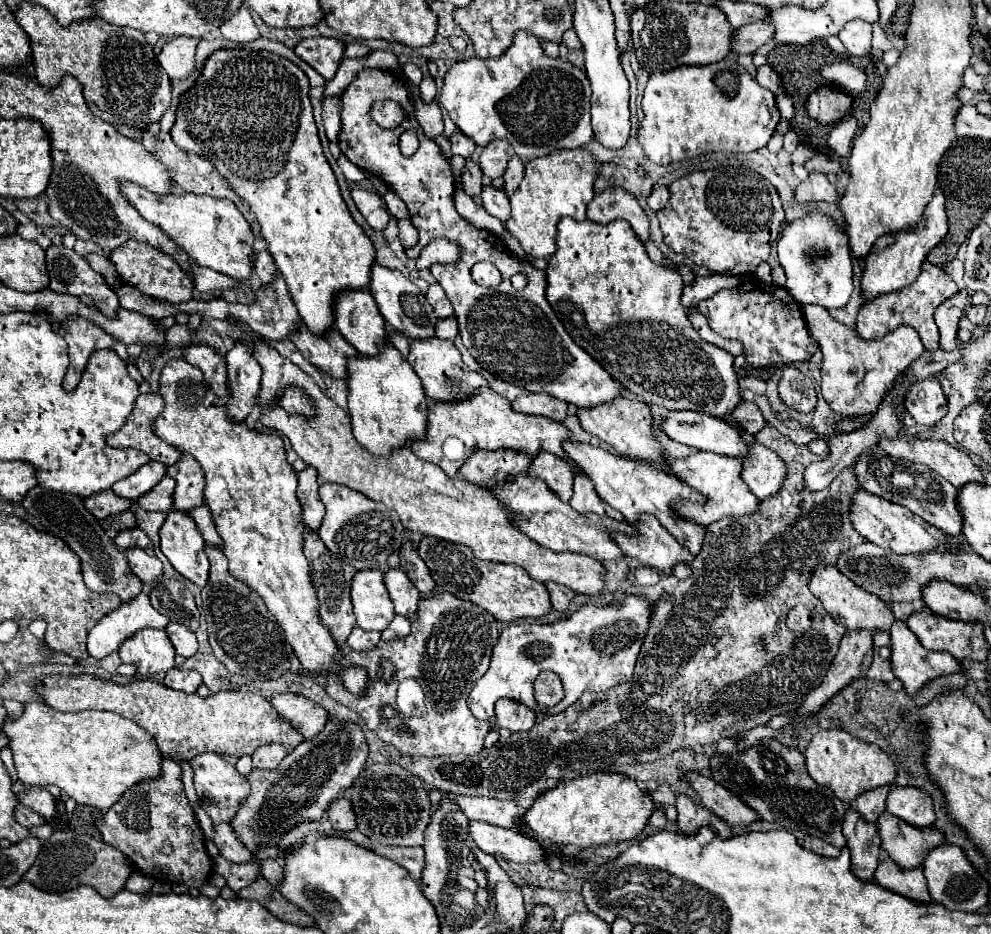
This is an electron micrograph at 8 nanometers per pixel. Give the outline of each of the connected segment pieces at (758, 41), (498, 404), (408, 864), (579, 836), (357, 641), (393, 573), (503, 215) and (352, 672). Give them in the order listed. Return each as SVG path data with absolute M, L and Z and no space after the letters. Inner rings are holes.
M755 22L735 30L733 36L733 52L737 54L753 54L759 46L767 44L775 34L775 26L769 22Z
M479 388L467 400L431 404L425 436L421 440L413 440L411 450L417 458L441 466L447 472L447 476L455 476L461 464L471 456L473 448L513 448L529 456L535 456L537 450L545 450L567 460L561 448L561 442L567 438L571 438L571 432L561 422L545 420L543 416L525 416L513 412L511 402L507 398L493 392L491 388Z
M369 844L365 846L373 852L377 852L383 858L389 858L393 862L397 862L399 866L403 866L409 874L413 874L415 878L421 878L423 866L425 866L425 856L423 856L423 848L421 846L411 846L411 848L401 848L401 846L381 846L381 844Z
M599 772L561 782L541 794L527 810L525 824L529 824L539 840L549 840L559 846L609 846L637 838L653 810L653 798L643 792L633 778L615 772Z
M353 628L353 632L347 638L347 644L351 650L369 650L379 642L379 632L365 632L361 628Z
M389 568L385 572L385 586L389 590L389 596L391 596L393 604L395 604L395 614L409 618L417 612L419 592L401 568L397 568L397 570Z
M485 186L481 192L481 198L483 198L483 208L491 216L495 216L499 220L509 220L511 206L509 206L509 198L503 190L493 188L493 186Z
M347 668L347 670L341 670L339 672L341 680L345 686L349 686L349 690L353 694L363 694L365 688L367 688L367 672L363 668Z

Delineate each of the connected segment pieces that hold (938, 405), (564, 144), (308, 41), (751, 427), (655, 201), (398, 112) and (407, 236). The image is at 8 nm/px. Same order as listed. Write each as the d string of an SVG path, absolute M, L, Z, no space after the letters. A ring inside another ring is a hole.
M937 378L919 380L905 394L907 412L923 426L935 426L947 412L947 398Z
M517 32L517 34L513 36L511 46L509 46L499 58L477 58L477 56L473 56L473 58L455 62L455 64L447 70L447 74L445 74L445 84L443 84L443 92L441 92L441 102L443 102L443 106L447 108L451 120L455 122L455 126L457 126L465 136L469 136L477 146L487 146L487 144L489 144L491 140L495 140L495 138L507 140L507 142L515 148L515 154L517 154L523 162L529 162L529 160L533 160L533 158L551 154L551 152L555 152L555 150L581 148L581 146L585 146L585 144L593 138L593 130L591 130L591 124L589 124L589 120L591 120L591 84L589 84L589 78L587 78L585 70L573 66L569 60L563 60L561 56L557 56L557 58L547 56L547 54L543 52L539 40L537 40L531 32Z
M323 36L303 38L295 46L297 56L303 58L309 66L313 66L325 80L331 80L335 76L339 62L343 60L343 50L345 44L341 40L323 38Z
M743 402L735 412L733 418L741 422L741 428L749 434L757 434L763 426L767 426L767 420L763 418L761 410L753 402Z
M653 186L653 192L651 192L651 196L647 198L647 204L649 204L649 208L651 208L653 212L659 212L659 210L667 204L667 200L669 200L669 190L667 190L667 186Z
M383 100L373 106L373 120L383 128L397 128L405 120L405 110L393 100Z
M399 220L399 242L403 244L403 248L411 248L417 244L417 230L409 220Z

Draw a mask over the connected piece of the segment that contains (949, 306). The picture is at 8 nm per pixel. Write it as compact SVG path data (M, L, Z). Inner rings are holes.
M967 290L943 302L935 312L935 322L939 326L939 346L943 350L953 350L957 344L957 322L967 304Z

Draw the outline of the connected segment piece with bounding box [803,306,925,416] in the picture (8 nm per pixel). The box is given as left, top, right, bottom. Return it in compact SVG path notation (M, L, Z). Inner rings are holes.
M803 306L803 316L823 352L821 394L839 416L875 414L895 378L925 350L917 330L911 326L899 326L879 340L863 340L855 330L831 318L821 306Z

